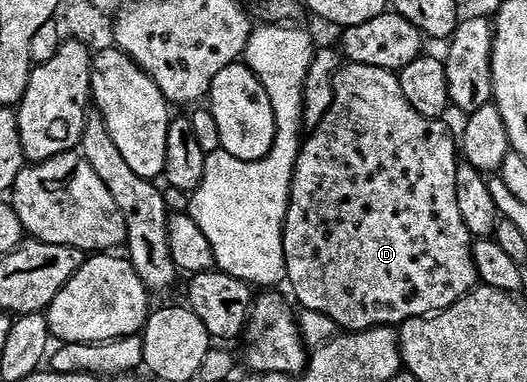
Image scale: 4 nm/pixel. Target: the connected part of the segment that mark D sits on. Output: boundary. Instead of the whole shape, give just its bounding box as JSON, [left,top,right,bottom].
[282,62,479,332]

